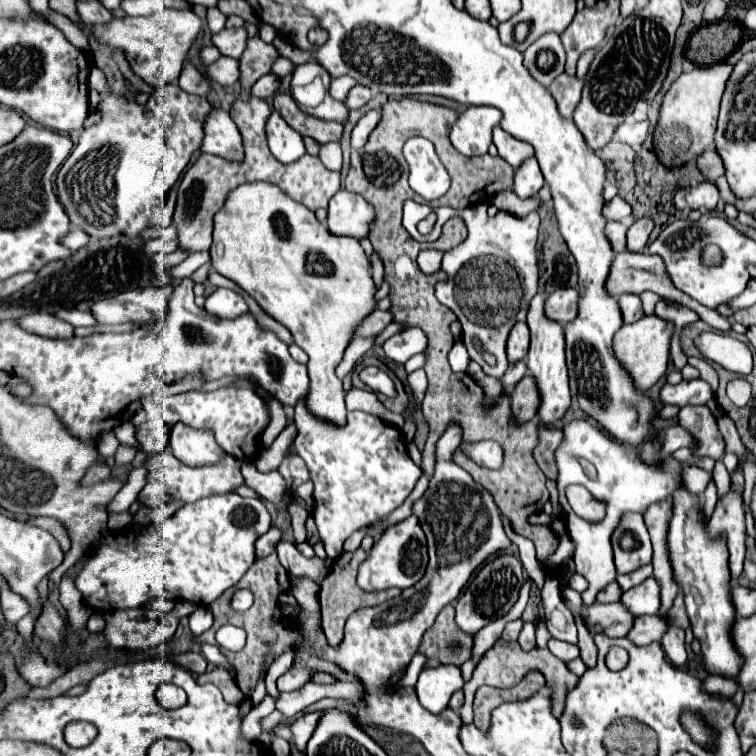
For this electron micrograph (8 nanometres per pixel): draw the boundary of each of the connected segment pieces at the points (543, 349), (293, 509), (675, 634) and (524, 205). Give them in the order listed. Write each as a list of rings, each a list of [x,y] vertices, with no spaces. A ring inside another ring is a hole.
[[[539,292],[529,306],[527,324],[531,330],[531,348],[527,354],[527,366],[529,374],[535,378],[537,388],[541,392],[541,408],[539,418],[543,424],[551,424],[557,418],[563,418],[571,404],[571,392],[569,392],[569,380],[567,380],[567,366],[565,366],[565,342],[563,342],[563,324],[547,318],[543,314],[545,296]]]
[[[291,504],[287,506],[287,512],[291,516],[291,524],[293,524],[293,536],[297,538],[297,542],[305,542],[307,532],[305,532],[305,520],[309,518],[307,510],[299,504]]]
[[[671,626],[671,628],[667,630],[667,634],[663,636],[663,640],[661,640],[661,646],[663,646],[667,658],[669,658],[677,668],[681,668],[681,666],[687,662],[685,630]]]
[[[501,192],[491,200],[499,210],[515,214],[515,216],[527,216],[529,212],[537,210],[539,200],[531,198],[531,200],[521,200],[515,192]]]

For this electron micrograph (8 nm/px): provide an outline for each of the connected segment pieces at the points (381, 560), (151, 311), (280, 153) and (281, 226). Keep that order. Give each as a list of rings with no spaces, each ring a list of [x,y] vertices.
[[[409,516],[403,522],[387,528],[387,532],[383,532],[383,536],[375,542],[367,562],[363,562],[359,568],[357,584],[363,590],[385,590],[391,586],[409,588],[423,578],[425,568],[427,568],[427,544],[423,538],[423,530],[417,518]]]
[[[149,286],[149,288],[137,288],[129,290],[111,298],[105,298],[103,302],[95,302],[95,308],[91,308],[93,318],[99,324],[121,324],[121,322],[133,322],[137,326],[151,324],[153,320],[159,322],[167,314],[167,296],[161,288]]]
[[[271,110],[271,116],[267,118],[265,134],[267,134],[269,150],[279,162],[289,164],[289,162],[299,160],[305,154],[303,136],[299,136],[295,128],[287,126],[287,122],[283,122],[277,110]]]
[[[251,182],[229,192],[225,206],[215,214],[211,262],[221,276],[233,280],[243,292],[255,298],[261,310],[267,310],[267,314],[281,322],[291,332],[295,344],[309,354],[309,410],[333,424],[345,424],[347,410],[343,402],[343,386],[335,376],[335,368],[343,360],[347,342],[355,338],[355,328],[363,322],[363,318],[367,318],[367,314],[371,314],[371,310],[377,308],[377,286],[369,272],[369,258],[359,242],[355,238],[331,234],[311,210],[287,198],[277,186]]]

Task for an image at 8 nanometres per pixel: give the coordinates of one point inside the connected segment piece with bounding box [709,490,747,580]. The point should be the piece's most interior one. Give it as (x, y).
(729, 517)

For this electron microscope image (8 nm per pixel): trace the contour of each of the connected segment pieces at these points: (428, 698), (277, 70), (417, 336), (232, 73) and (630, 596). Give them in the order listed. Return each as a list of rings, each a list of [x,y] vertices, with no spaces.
[[[439,664],[435,668],[421,670],[415,690],[423,708],[427,708],[431,714],[439,714],[449,706],[451,694],[461,690],[461,686],[461,670],[455,666]]]
[[[279,56],[279,58],[275,60],[275,66],[271,68],[271,72],[273,72],[273,74],[277,74],[279,78],[283,78],[283,76],[291,74],[293,70],[295,70],[295,64],[293,64],[293,62],[289,62],[289,58],[283,58],[283,56]]]
[[[407,328],[407,330],[391,336],[383,344],[387,358],[391,358],[393,362],[399,362],[399,364],[405,364],[413,354],[425,352],[425,348],[427,348],[427,336],[419,328]]]
[[[221,56],[217,62],[207,66],[207,74],[221,86],[233,86],[235,82],[239,82],[239,62],[235,58]]]
[[[649,576],[639,586],[623,592],[621,602],[633,612],[635,616],[643,614],[657,614],[659,612],[659,582],[655,582],[653,576]]]

